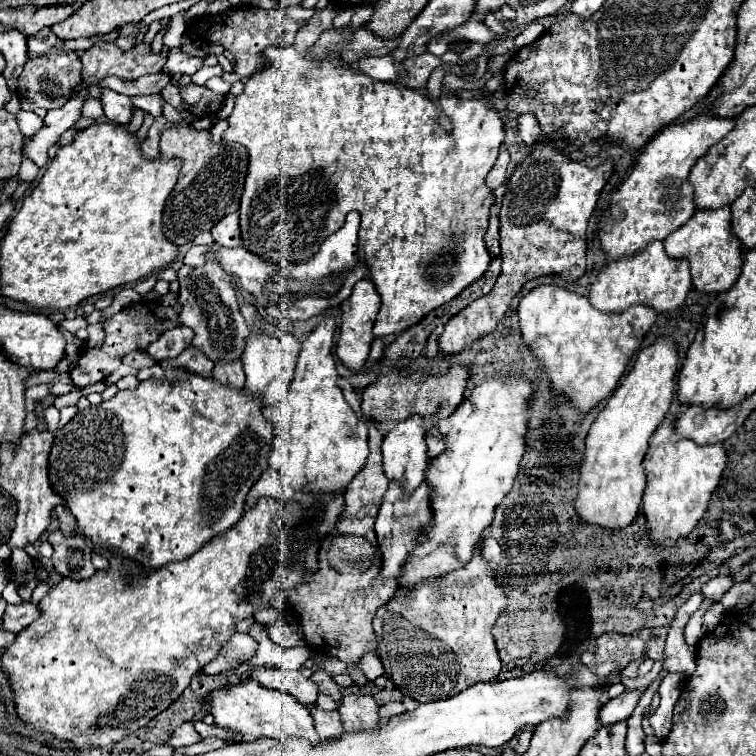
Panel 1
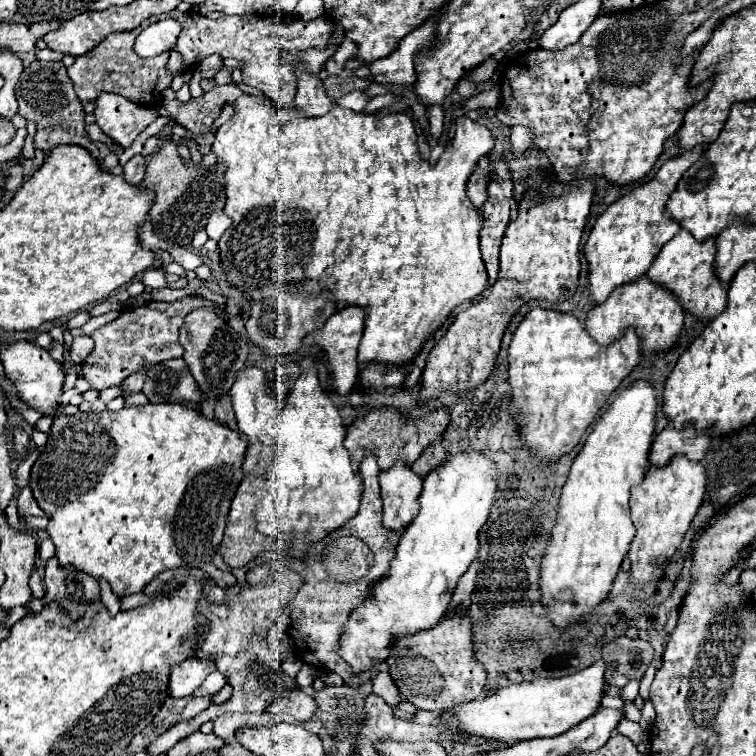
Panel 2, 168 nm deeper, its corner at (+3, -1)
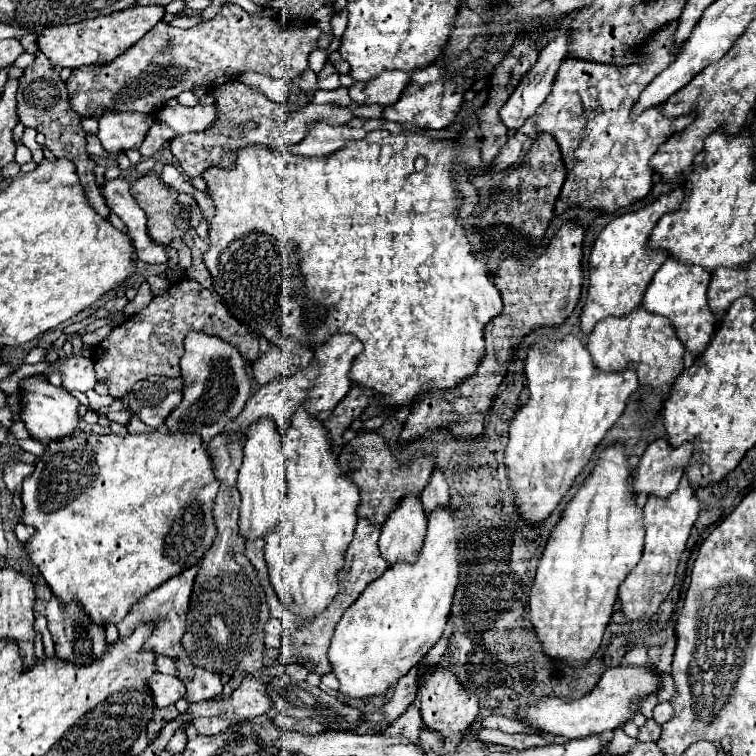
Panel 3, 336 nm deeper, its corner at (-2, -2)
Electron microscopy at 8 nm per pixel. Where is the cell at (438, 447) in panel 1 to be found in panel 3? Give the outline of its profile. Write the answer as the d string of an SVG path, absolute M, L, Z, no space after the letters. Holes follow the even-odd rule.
M439 469L433 471L429 485L423 489L419 499L427 517L429 513L433 513L433 509L437 509L437 505L449 505L449 485Z

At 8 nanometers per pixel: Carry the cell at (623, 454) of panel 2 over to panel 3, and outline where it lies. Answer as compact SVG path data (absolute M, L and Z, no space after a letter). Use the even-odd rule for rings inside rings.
M621 445L607 447L597 461L591 477L577 495L569 501L561 521L557 523L545 553L537 567L537 577L531 587L531 623L541 641L541 649L547 657L563 661L571 667L583 667L599 649L605 627L611 619L613 605L617 601L617 589L627 579L629 571L637 565L643 553L643 529L641 529L641 505L629 493L627 459Z

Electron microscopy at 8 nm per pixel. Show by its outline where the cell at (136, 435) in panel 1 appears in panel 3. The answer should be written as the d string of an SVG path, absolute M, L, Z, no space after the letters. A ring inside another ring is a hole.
M77 431L77 435L67 437L65 441L49 443L45 453L35 463L35 471L29 477L23 479L23 489L21 489L23 519L21 519L21 523L31 525L35 529L33 537L25 543L25 549L29 553L29 561L39 569L39 573L43 575L51 593L55 597L59 597L59 601L63 605L75 601L79 607L83 607L89 621L99 625L99 627L105 627L109 623L117 625L129 613L129 609L137 603L139 597L157 589L169 577L175 577L183 569L201 563L205 551L211 547L213 537L215 537L213 501L215 501L217 491L219 491L219 481L215 479L211 457L207 453L205 443L197 435L187 435L187 433L173 433L171 435L171 433L155 431L155 433L119 437L119 435L113 435L113 433L111 435L87 435L87 433Z

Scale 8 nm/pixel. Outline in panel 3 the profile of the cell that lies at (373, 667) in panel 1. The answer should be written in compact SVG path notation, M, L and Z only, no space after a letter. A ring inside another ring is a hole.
M411 705L395 723L391 723L383 733L385 735L391 735L391 737L397 737L397 735L403 735L405 739L413 741L413 743L419 743L419 733L421 733L421 727L423 727L423 721L421 721L421 713L415 705Z

